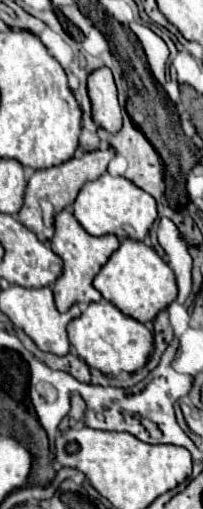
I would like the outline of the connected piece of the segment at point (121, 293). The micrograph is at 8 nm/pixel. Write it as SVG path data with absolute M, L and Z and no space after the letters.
M124 240L120 244L120 248L110 256L110 260L94 278L94 288L104 296L104 300L112 302L124 314L144 324L152 322L158 312L168 308L178 296L176 278L170 266L156 254L156 250L136 240Z

